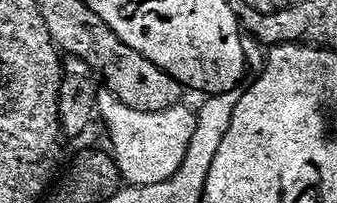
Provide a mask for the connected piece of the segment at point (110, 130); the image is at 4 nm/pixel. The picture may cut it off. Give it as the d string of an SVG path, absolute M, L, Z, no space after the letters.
M105 87L99 90L98 116L107 124L107 133L111 136L110 152L113 154L119 174L131 187L142 187L153 183L163 183L185 163L189 143L197 131L197 113L187 103L180 103L163 111L133 111L117 95Z

